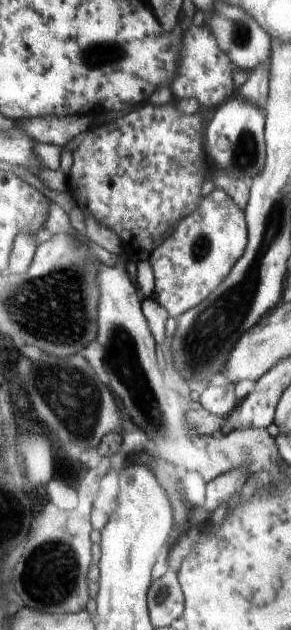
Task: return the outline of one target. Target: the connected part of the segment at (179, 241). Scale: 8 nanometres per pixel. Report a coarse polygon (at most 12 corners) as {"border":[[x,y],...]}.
{"border":[[213,190],[149,256],[174,319],[246,252],[246,212]]}

